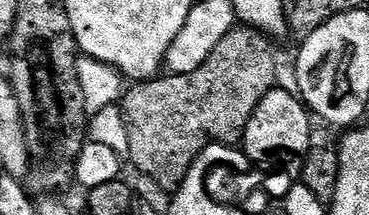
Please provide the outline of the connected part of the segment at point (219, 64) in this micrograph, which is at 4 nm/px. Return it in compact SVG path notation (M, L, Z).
M236 25L229 33L225 33L225 37L221 37L217 49L213 49L213 53L209 53L209 57L205 57L205 65L193 69L193 73L181 73L180 75L163 73L154 79L145 79L128 86L121 100L121 110L125 121L125 129L129 129L129 162L136 167L134 170L138 174L153 177L153 181L157 181L157 185L161 185L163 191L174 193L179 190L179 186L185 181L189 169L195 164L197 157L206 147L211 147L214 143L223 143L227 147L242 144L245 125L249 125L249 117L253 117L253 109L257 109L257 105L261 105L261 97L265 97L265 93L274 91L277 87L275 78L279 75L279 67L275 64L275 47L271 43L274 43L272 36L264 35L257 28Z

